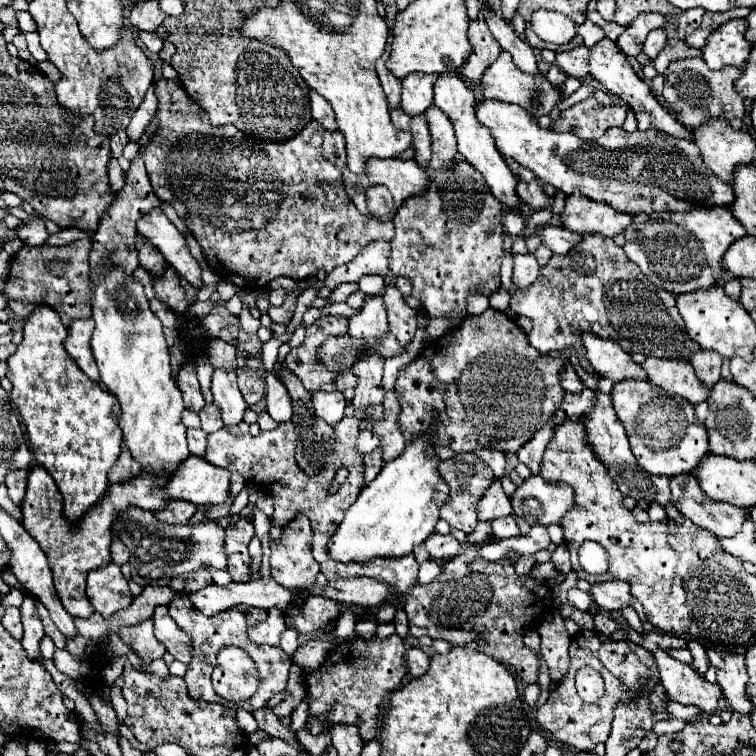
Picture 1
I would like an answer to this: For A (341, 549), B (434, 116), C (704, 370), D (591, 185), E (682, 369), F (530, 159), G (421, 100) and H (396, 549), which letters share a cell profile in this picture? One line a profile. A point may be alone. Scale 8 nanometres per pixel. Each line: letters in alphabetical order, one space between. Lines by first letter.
A H
B
C
D F
E
G

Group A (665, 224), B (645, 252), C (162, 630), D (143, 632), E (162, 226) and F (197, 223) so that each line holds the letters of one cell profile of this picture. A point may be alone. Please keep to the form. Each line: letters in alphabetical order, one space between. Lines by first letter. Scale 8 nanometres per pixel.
A B
C
D
E
F

